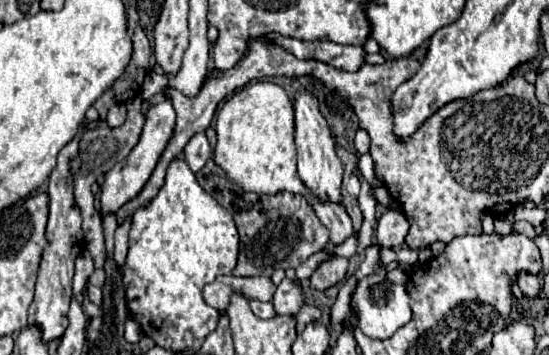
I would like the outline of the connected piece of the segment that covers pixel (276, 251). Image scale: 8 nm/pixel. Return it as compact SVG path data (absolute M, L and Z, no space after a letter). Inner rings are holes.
M213 159L195 175L199 185L215 197L225 209L231 211L233 221L239 229L241 245L239 245L239 261L233 275L267 275L275 269L289 269L297 267L307 261L313 253L323 251L329 243L329 229L321 225L311 205L305 201L303 195L293 193L277 193L277 195L257 195L245 193L239 185L235 185L227 173L213 163Z

